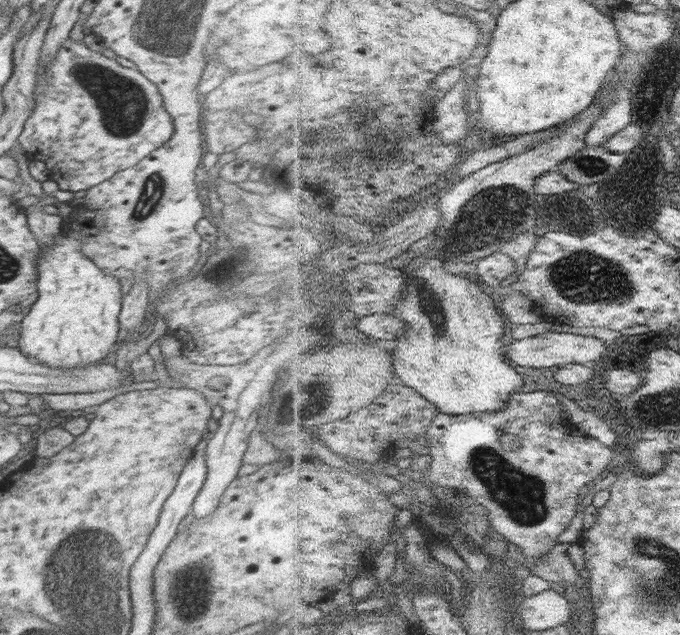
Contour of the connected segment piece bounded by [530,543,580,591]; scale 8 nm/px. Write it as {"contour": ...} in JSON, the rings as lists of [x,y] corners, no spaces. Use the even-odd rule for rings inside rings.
{"contour":[[[559,543],[541,562],[530,561],[533,574],[553,584],[553,588],[563,591],[573,587],[580,578],[580,572],[570,558],[570,543]]]}

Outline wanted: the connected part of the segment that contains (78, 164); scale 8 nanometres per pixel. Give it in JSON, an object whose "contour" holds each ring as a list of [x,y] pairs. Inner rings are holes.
{"contour":[[[70,38],[65,40],[64,44],[58,49],[57,54],[55,54],[55,59],[47,66],[44,76],[46,76],[44,78],[44,85],[37,87],[38,97],[36,97],[32,114],[26,119],[26,122],[23,124],[23,130],[16,139],[20,146],[24,148],[29,158],[45,162],[47,168],[50,170],[49,178],[57,182],[62,190],[76,192],[91,189],[93,186],[107,181],[117,172],[134,166],[157,148],[164,146],[174,134],[175,126],[173,118],[168,114],[167,110],[164,110],[164,106],[162,106],[163,97],[160,96],[156,85],[148,80],[148,78],[145,78],[138,69],[124,67],[116,59],[110,59],[102,55],[102,53],[92,51],[82,41],[74,41]]]}

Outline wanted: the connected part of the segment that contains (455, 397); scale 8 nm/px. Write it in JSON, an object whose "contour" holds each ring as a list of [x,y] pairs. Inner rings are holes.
{"contour":[[[432,249],[429,250],[430,254],[415,257],[409,265],[400,268],[409,278],[409,287],[407,297],[395,308],[395,313],[409,324],[409,330],[392,343],[396,374],[446,414],[504,410],[515,393],[524,389],[526,382],[529,382],[526,376],[520,376],[514,364],[508,360],[507,348],[502,342],[506,334],[505,314],[502,308],[496,307],[494,298],[480,288],[479,280],[451,274],[446,270],[443,256],[434,255]],[[420,262],[425,265],[418,267]]]}

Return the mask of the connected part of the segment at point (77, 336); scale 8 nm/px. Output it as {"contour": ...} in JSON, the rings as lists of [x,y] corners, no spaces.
{"contour":[[[66,229],[52,237],[51,244],[41,247],[37,269],[38,296],[31,304],[28,314],[19,323],[18,336],[13,341],[19,346],[19,351],[30,358],[36,358],[38,363],[52,368],[78,368],[91,366],[94,362],[106,358],[118,338],[118,315],[124,306],[121,299],[121,284],[111,274],[100,270],[91,258],[81,251],[79,236],[67,234]]]}

